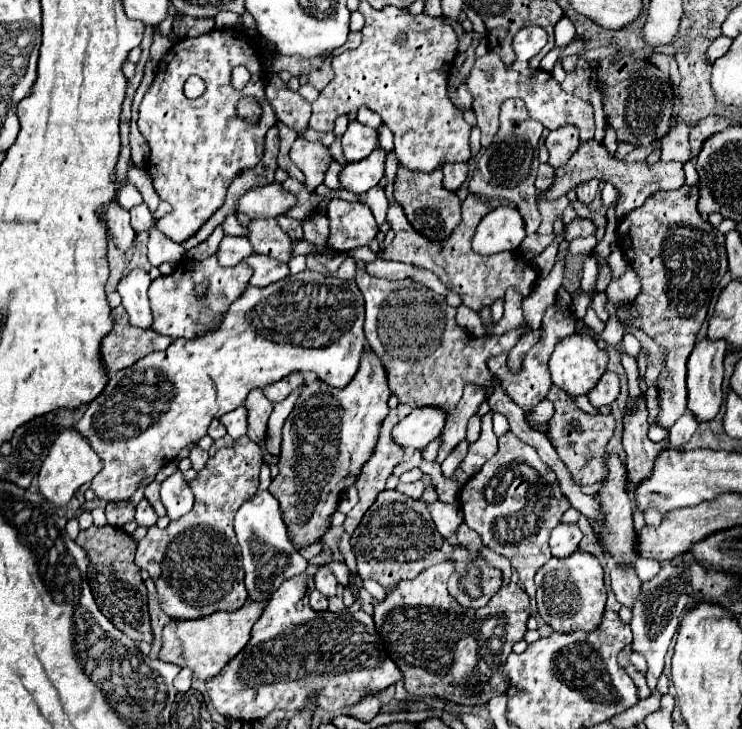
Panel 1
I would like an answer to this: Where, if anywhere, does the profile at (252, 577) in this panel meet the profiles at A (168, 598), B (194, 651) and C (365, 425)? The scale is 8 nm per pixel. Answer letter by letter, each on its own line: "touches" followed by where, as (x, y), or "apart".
A: touches (239, 545)
B: touches (258, 601)
C: touches (283, 519)

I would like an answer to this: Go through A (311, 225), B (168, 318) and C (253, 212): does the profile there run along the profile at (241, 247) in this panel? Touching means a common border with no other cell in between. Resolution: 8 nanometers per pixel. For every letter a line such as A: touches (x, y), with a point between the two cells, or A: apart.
A: apart
B: touches (227, 265)
C: apart

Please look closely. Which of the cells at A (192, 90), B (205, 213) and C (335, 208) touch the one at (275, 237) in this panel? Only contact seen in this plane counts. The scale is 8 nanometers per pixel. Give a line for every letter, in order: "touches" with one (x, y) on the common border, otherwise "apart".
A: apart
B: apart
C: apart

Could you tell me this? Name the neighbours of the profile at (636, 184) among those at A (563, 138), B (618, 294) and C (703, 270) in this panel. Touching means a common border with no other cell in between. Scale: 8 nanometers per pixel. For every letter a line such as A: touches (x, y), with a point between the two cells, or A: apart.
A: touches (568, 158)
B: apart
C: touches (648, 196)

